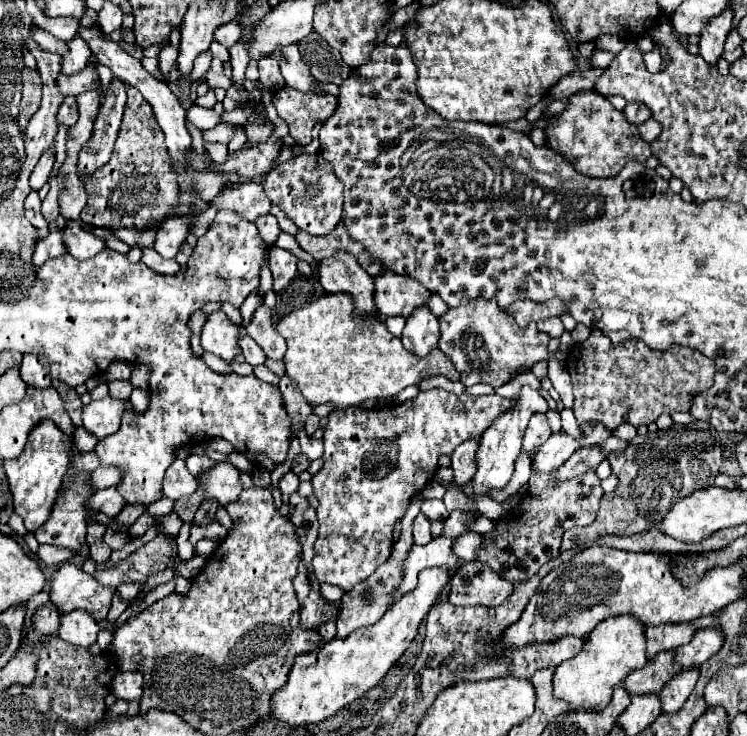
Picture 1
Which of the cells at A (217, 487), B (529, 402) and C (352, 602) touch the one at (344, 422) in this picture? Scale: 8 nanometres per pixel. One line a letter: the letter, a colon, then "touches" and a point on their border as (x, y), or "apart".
A: apart
B: touches (496, 418)
C: touches (374, 570)

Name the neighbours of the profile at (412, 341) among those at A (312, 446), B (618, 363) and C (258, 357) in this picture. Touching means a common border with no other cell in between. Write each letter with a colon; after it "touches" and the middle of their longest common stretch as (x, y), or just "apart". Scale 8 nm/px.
A: apart
B: apart
C: apart

